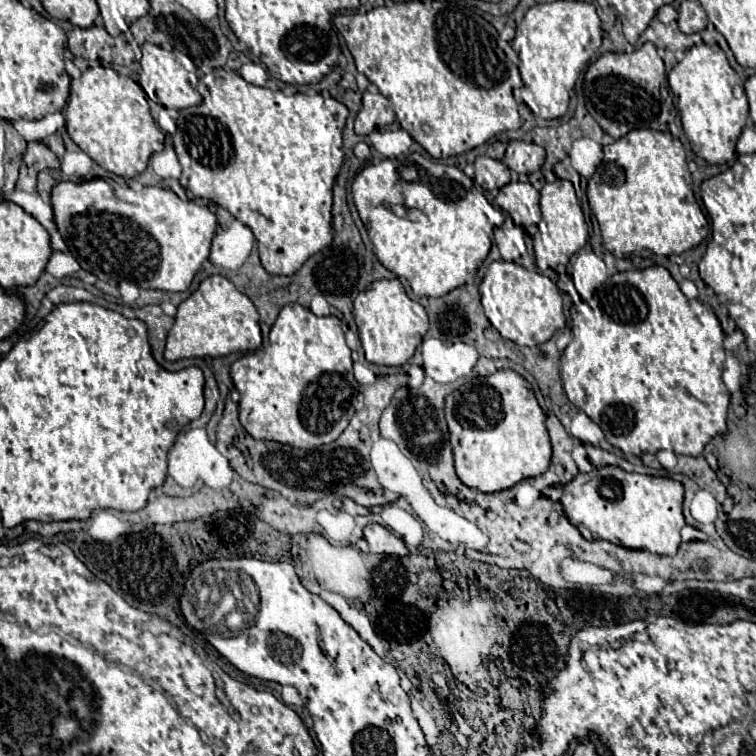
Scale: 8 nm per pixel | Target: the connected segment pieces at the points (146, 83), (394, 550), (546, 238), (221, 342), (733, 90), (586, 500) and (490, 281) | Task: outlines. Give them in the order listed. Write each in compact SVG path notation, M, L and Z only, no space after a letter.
M148 42L144 43L141 49L142 72L138 83L149 99L168 107L168 109L186 109L186 107L200 105L202 95L197 91L199 83L197 66L188 55L177 49L168 51Z
M378 523L364 527L364 539L370 547L370 553L388 553L388 555L398 555L398 557L408 555L404 541L400 537L392 535L386 527L382 527Z
M566 179L546 183L540 191L540 209L542 209L542 221L538 223L538 233L533 236L534 255L536 265L544 271L546 267L556 267L560 263L568 263L570 257L584 247L588 241L588 225L584 221L580 203L576 199L575 189Z
M206 277L200 287L178 305L174 325L168 331L164 357L168 361L178 361L186 357L222 357L228 353L256 351L262 343L258 311L250 297L236 289L236 285L222 277Z
M704 43L690 47L686 51L686 57L668 73L668 83L676 95L676 107L680 111L682 127L692 145L692 151L712 165L722 165L734 159L736 141L746 125L749 105L744 83L740 81L738 87L738 75L728 65L724 51L708 47Z
M604 465L600 469L594 469L592 473L574 477L568 485L564 485L562 493L562 507L568 521L588 539L606 539L610 543L628 547L628 549L648 549L656 555L674 555L680 547L680 529L686 525L682 515L682 499L684 499L684 487L668 477L652 477L652 475L638 475L638 473L626 473L620 467Z
M502 259L494 261L480 283L480 295L488 321L504 339L510 339L516 345L542 345L566 325L558 287L548 277L528 271L522 265Z

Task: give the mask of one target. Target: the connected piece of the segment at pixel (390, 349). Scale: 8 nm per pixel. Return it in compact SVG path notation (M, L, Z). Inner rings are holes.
M380 279L362 291L354 299L354 321L358 325L366 361L376 365L396 367L406 363L428 331L428 315L424 307L406 295L398 279Z

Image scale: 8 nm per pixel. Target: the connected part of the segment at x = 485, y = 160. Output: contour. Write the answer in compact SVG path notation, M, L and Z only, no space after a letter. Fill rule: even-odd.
M488 155L476 157L474 169L476 169L474 183L476 183L476 187L480 187L484 191L500 189L510 181L510 169L502 161L492 159Z

